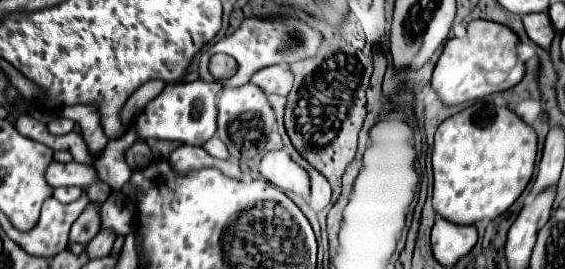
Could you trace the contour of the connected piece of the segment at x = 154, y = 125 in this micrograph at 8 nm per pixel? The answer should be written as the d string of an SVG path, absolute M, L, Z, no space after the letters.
M190 81L190 83L170 83L164 91L152 99L140 117L136 119L136 129L140 139L156 137L168 141L180 141L186 145L204 145L216 133L216 95L224 85L218 81Z

